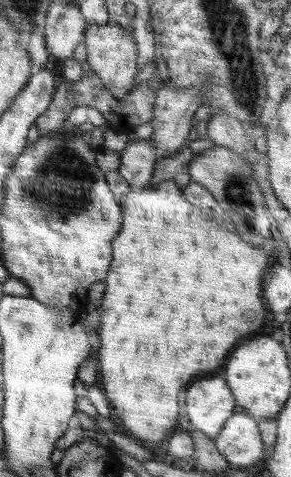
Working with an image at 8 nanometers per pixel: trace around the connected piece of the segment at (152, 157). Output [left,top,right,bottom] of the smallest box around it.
[119,140,159,191]

